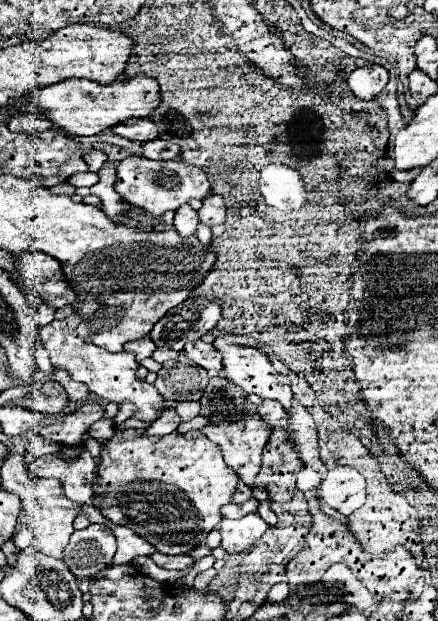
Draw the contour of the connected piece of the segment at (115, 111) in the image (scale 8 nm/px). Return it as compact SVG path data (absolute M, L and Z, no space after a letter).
M148 76L114 80L112 84L98 84L92 80L74 78L46 86L38 94L38 108L50 116L56 128L66 130L74 136L94 136L130 118L150 118L158 104L160 104L158 82Z

